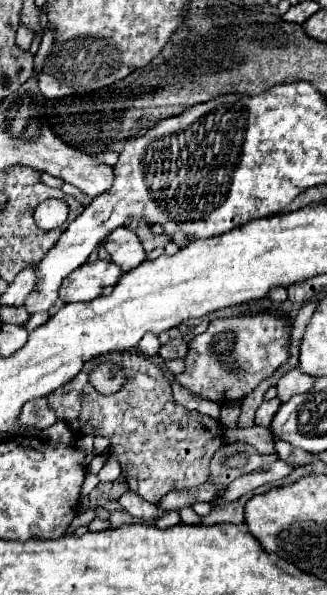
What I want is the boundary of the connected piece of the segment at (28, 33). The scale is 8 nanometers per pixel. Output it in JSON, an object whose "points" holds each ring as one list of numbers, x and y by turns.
{"points":[[20,27,20,29,18,29,18,35,16,35,18,47,22,47,22,49,28,49,32,39,34,39,34,31,32,31,30,27]]}

